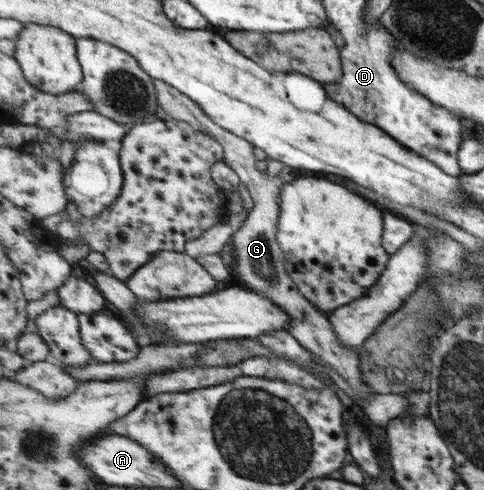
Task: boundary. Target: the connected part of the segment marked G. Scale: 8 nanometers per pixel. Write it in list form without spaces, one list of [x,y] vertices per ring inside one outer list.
[[[154,79],[158,90],[159,104],[169,117],[185,121],[210,134],[225,146],[226,159],[224,163],[230,166],[245,183],[253,201],[254,206],[249,211],[247,218],[242,222],[239,229],[232,235],[232,253],[236,260],[230,264],[235,267],[240,285],[250,288],[256,293],[271,297],[275,304],[284,308],[291,315],[290,333],[298,339],[306,350],[322,358],[332,370],[340,373],[340,376],[348,382],[352,390],[358,392],[360,398],[372,396],[372,387],[362,379],[360,369],[360,348],[346,345],[337,334],[333,323],[329,320],[327,313],[320,310],[312,303],[296,285],[296,282],[286,271],[286,256],[277,240],[278,222],[280,217],[280,194],[288,179],[266,176],[265,172],[256,169],[255,145],[247,139],[232,133],[229,129],[218,125],[193,99],[182,93],[179,89],[172,87],[169,83]]]

